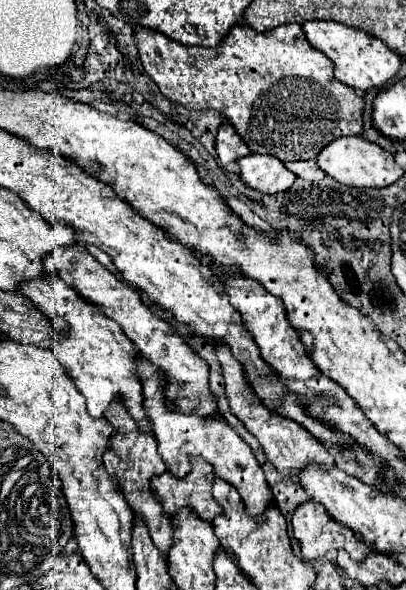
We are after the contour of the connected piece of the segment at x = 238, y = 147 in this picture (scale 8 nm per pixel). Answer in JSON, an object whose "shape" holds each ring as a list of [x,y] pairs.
{"shape":[[[223,122],[217,134],[217,154],[223,166],[227,166],[229,162],[235,162],[241,156],[249,156],[251,150],[245,146],[245,142],[239,138],[239,134],[235,132],[235,128],[229,122]]]}

